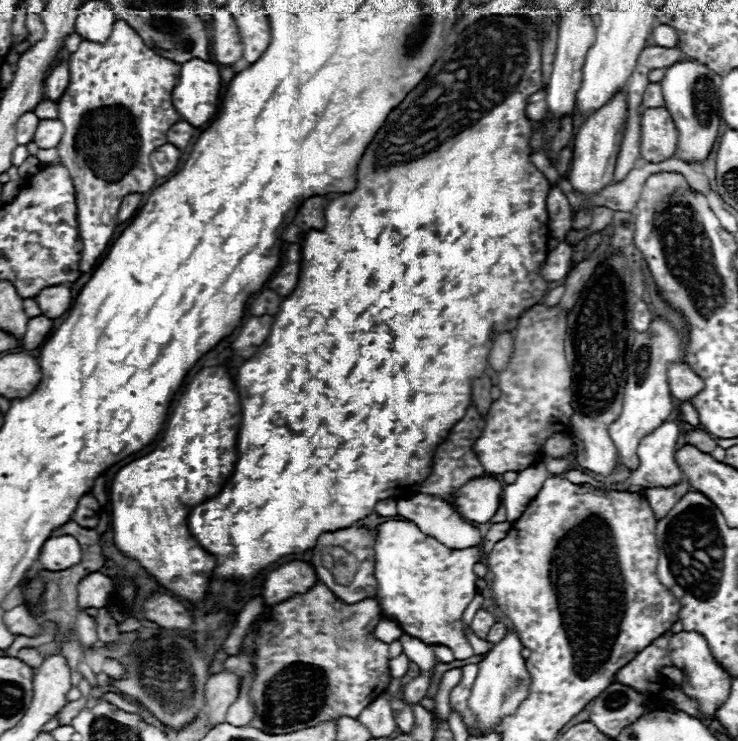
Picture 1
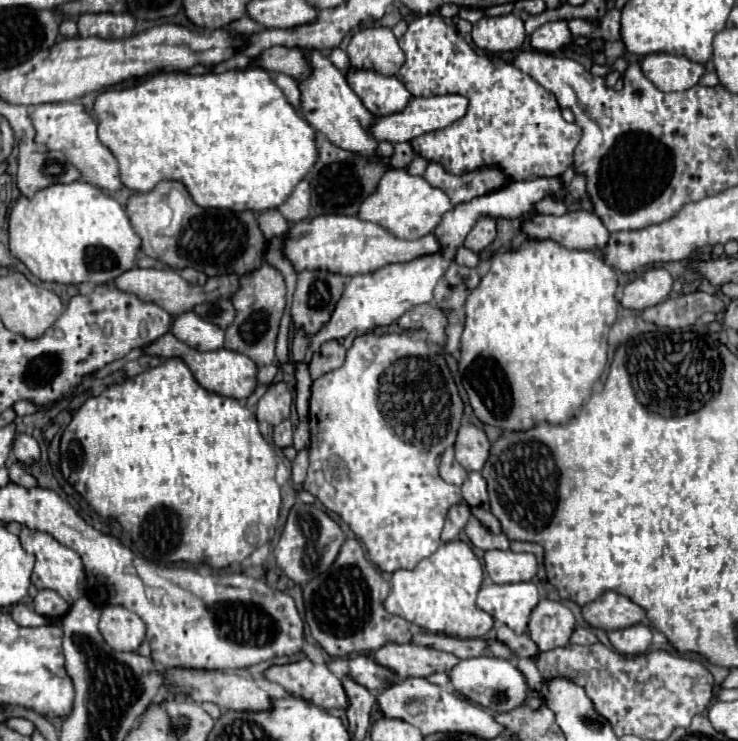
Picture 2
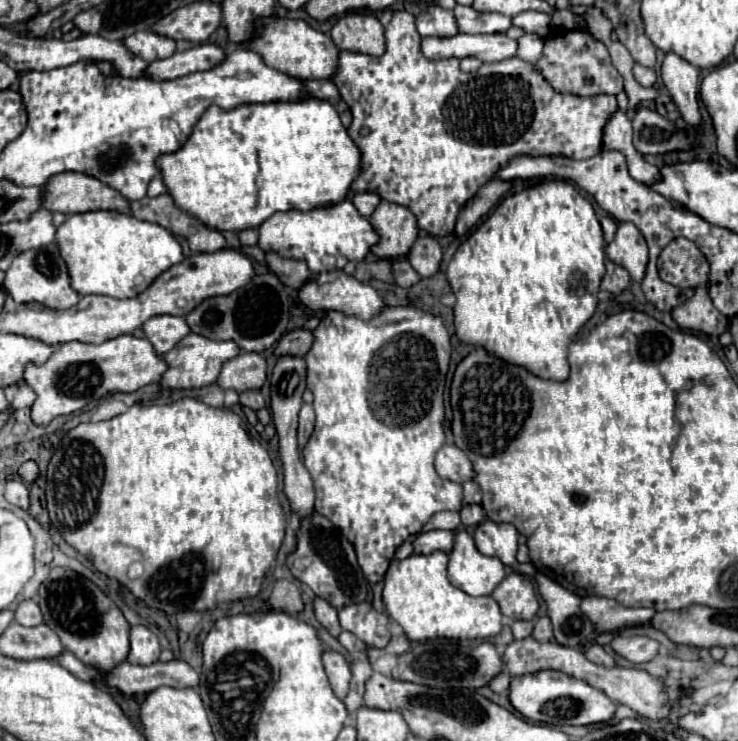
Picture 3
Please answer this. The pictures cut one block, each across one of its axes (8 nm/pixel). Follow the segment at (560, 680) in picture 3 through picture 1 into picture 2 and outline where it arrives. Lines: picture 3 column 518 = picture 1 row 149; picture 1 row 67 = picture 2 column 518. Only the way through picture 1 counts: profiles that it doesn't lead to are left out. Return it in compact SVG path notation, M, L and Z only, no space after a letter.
M476 656L476 658L466 658L460 660L450 672L450 682L456 692L460 692L464 698L492 710L492 712L506 712L514 710L514 706L520 706L526 698L528 686L520 670L504 658L494 658L494 656Z

